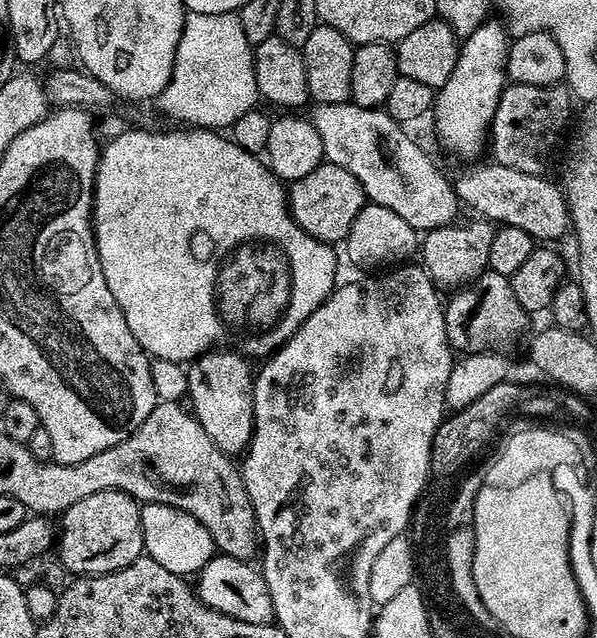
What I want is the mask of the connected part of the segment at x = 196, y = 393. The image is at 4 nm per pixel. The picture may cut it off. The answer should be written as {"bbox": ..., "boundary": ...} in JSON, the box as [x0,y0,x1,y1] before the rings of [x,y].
{"bbox":[186,349,254,457],"boundary":[[[213,349],[201,355],[187,368],[186,399],[202,429],[210,433],[214,445],[218,445],[218,449],[222,449],[226,454],[236,457],[247,451],[248,443],[252,440],[254,371],[253,368],[248,368],[249,360],[239,350],[236,350],[237,352],[220,350]]]}

